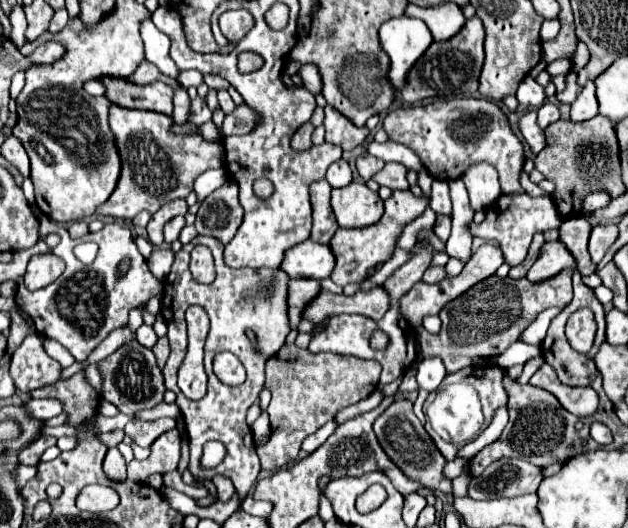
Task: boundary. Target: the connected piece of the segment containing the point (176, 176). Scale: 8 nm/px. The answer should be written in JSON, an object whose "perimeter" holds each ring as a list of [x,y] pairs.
{"perimeter":[[[111,105],[109,123],[117,139],[123,171],[117,189],[101,207],[97,207],[99,215],[133,219],[139,211],[155,213],[169,201],[179,197],[185,199],[201,173],[224,164],[225,154],[220,141],[207,141],[199,133],[175,135],[171,131],[175,121],[169,115]]]}

